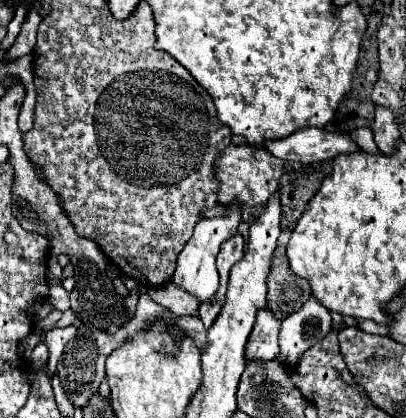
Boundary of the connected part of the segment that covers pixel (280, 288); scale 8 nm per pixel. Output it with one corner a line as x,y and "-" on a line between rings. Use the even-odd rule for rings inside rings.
290,228
282,230
268,274
268,302
270,308
274,308
274,312
278,312
278,316
282,318
294,312
294,308
300,308
312,294
306,280
294,276
288,268
286,244
290,240
290,234

